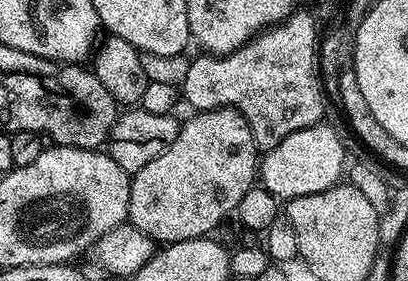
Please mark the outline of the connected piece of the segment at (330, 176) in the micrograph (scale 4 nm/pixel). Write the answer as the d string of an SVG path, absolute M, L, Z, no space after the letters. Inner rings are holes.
M321 123L289 134L279 145L265 152L259 162L258 179L261 186L279 200L289 201L298 196L327 191L341 180L339 177L341 173L343 176L345 167L341 139L328 123Z

